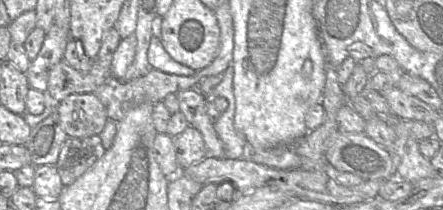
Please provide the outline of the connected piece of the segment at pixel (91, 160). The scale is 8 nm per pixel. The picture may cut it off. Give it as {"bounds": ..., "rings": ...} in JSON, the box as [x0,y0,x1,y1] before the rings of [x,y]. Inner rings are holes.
{"bounds":[56,135,105,186],"rings":[[[99,135],[68,137],[60,151],[56,167],[63,186],[68,186],[93,166],[105,153]]]}

